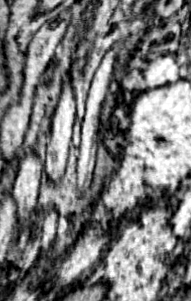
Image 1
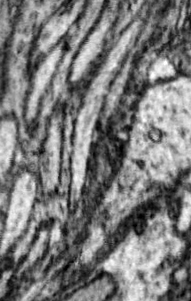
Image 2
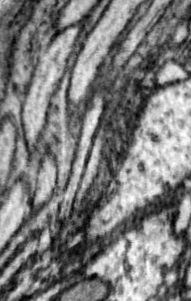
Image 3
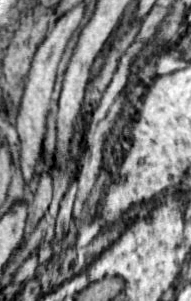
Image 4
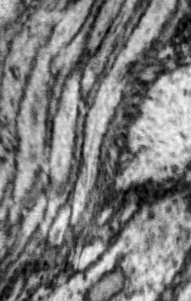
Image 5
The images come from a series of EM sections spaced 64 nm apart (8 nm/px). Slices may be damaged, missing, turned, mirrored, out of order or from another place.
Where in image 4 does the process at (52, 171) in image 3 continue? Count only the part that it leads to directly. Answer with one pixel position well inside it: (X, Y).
(43, 198)

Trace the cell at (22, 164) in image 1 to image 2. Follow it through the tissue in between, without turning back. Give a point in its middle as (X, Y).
(23, 197)

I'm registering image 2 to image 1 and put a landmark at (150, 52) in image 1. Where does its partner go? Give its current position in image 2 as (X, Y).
(150, 54)

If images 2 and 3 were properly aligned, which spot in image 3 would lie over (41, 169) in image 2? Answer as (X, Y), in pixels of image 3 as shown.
(43, 165)

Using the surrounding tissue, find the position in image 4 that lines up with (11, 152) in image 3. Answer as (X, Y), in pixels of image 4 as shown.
(11, 158)

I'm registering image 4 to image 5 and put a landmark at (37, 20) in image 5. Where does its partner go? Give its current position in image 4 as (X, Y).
(36, 20)

